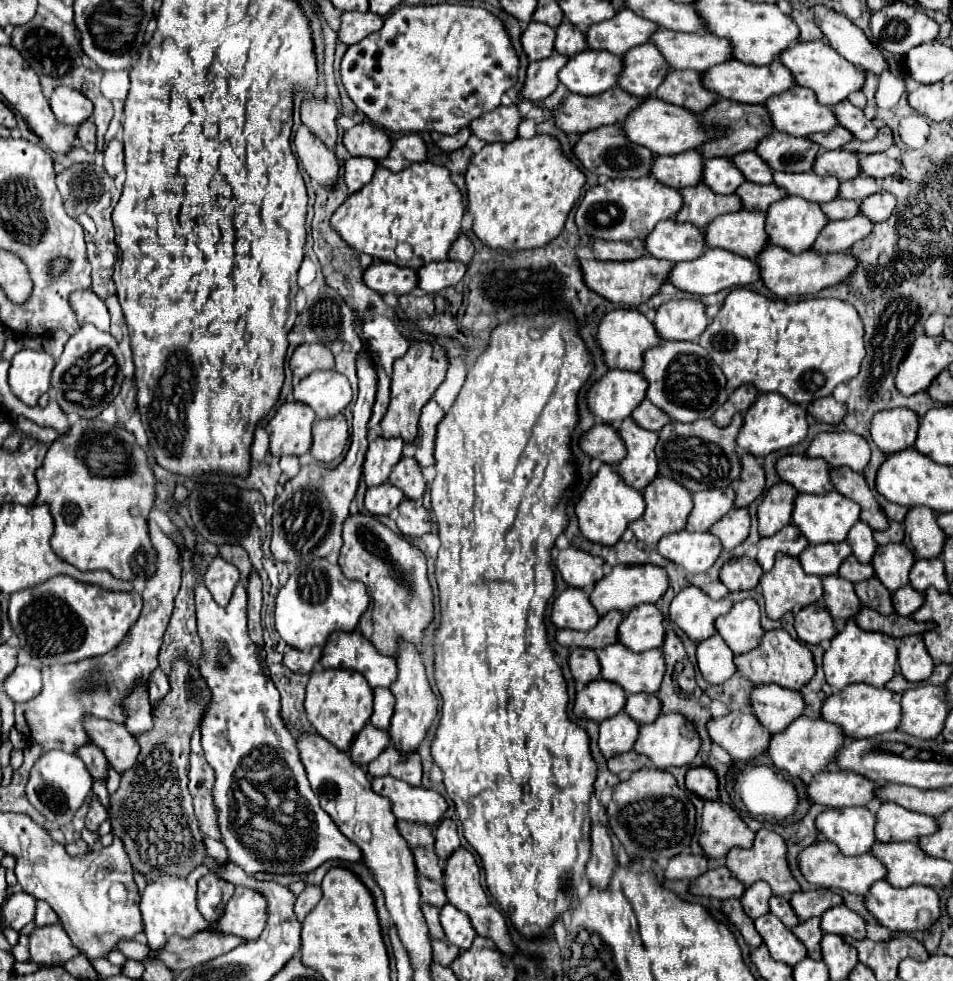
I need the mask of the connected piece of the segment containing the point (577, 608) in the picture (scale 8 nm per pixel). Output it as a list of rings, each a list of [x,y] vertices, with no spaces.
[[[567,587],[555,601],[551,609],[551,621],[557,629],[577,629],[587,631],[599,621],[589,595],[579,587]]]

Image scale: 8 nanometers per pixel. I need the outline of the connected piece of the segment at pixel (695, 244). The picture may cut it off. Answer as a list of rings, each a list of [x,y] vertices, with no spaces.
[[[667,219],[657,223],[655,231],[645,239],[653,257],[699,257],[705,251],[705,233],[691,225]]]

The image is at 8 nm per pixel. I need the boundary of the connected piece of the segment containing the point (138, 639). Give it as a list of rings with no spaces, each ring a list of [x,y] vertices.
[[[149,519],[149,535],[151,543],[157,549],[157,573],[147,579],[143,589],[143,611],[125,639],[99,657],[89,657],[69,665],[47,665],[41,669],[43,689],[37,697],[27,703],[15,705],[15,727],[25,735],[35,739],[43,751],[61,749],[65,753],[75,753],[77,747],[89,743],[91,739],[81,727],[83,715],[95,715],[103,719],[111,719],[117,723],[125,721],[125,713],[121,709],[121,699],[131,693],[135,679],[143,677],[147,681],[149,673],[159,665],[157,655],[163,641],[163,633],[167,629],[173,601],[181,585],[181,547],[167,539],[157,527],[151,527]]]

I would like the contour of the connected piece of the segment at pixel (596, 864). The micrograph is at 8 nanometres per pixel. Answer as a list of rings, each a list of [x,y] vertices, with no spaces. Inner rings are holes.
[[[601,823],[591,825],[591,859],[585,867],[591,885],[607,887],[613,871],[613,863],[615,863],[615,855],[607,827]]]

